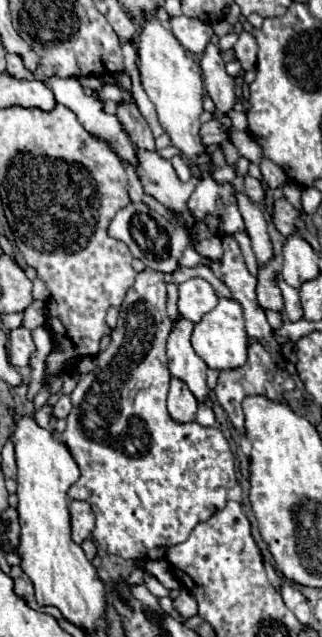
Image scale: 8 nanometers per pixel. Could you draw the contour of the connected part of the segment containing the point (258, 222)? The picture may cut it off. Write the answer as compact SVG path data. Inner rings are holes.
M238 192L238 206L240 206L240 212L244 216L246 232L252 240L252 248L254 248L254 254L258 258L258 266L264 266L272 258L272 244L268 238L264 212L260 208L256 208L244 192Z

